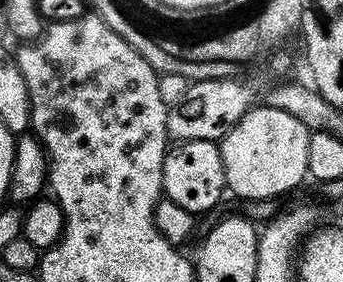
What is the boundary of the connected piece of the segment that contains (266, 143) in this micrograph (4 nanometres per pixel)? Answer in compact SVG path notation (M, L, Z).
M254 105L220 140L225 185L244 201L276 200L277 195L293 191L307 179L307 145L311 132L291 113L268 105Z

